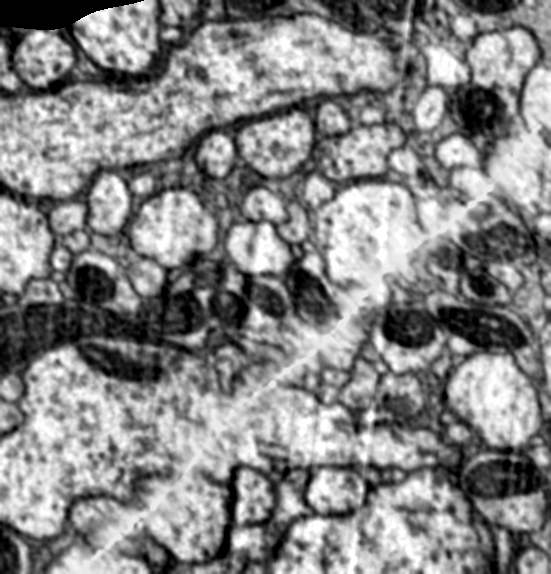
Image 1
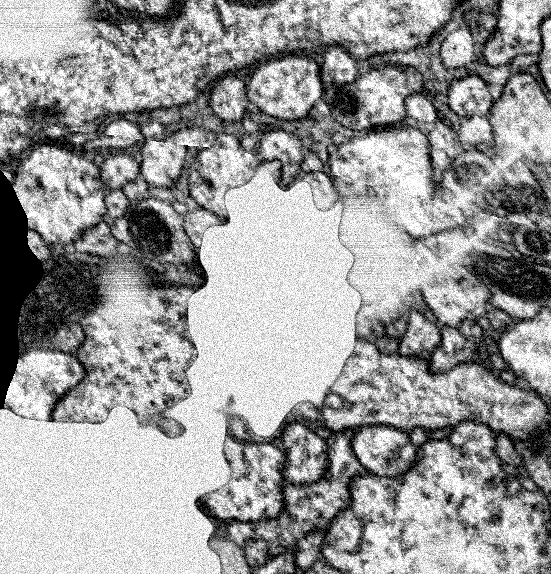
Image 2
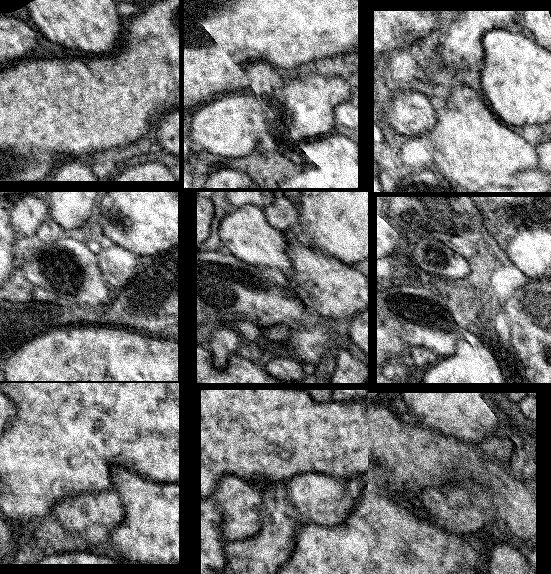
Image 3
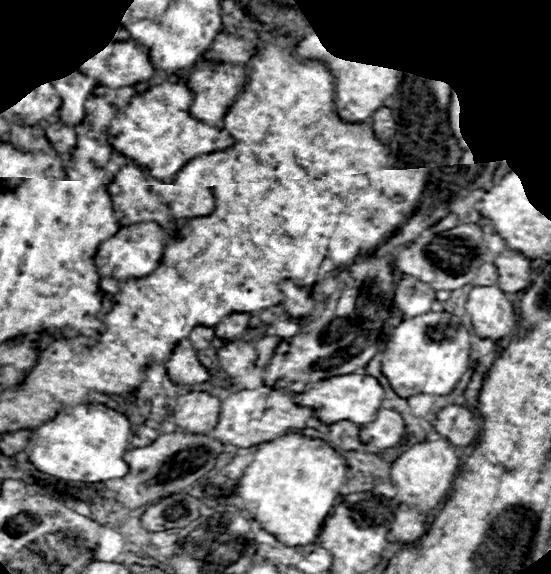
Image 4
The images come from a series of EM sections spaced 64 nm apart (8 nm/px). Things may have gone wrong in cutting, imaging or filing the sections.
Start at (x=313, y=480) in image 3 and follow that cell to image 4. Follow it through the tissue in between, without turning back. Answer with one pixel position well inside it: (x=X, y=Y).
(x=133, y=250)

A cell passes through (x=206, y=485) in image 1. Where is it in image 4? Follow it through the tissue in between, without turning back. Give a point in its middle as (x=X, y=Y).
(x=155, y=129)

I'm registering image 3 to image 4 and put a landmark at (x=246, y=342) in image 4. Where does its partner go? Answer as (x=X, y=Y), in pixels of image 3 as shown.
(x=287, y=348)

